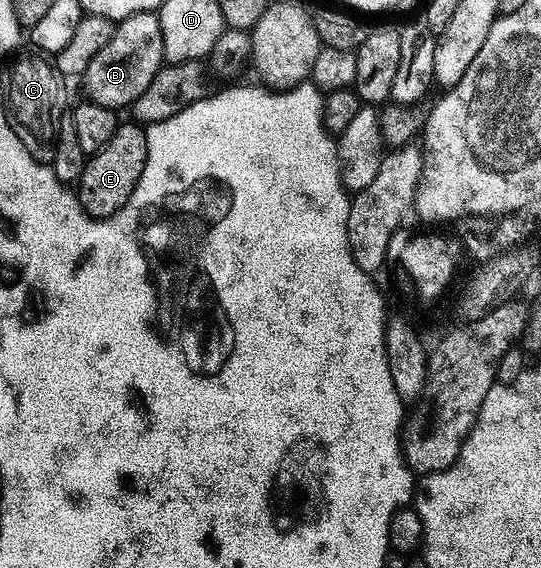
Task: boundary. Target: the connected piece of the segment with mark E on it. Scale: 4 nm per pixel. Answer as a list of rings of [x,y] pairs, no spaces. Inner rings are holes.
[[[117,123],[114,134],[102,150],[91,153],[84,161],[84,169],[79,180],[75,181],[74,191],[80,200],[80,206],[88,217],[94,220],[110,218],[134,194],[134,186],[138,186],[138,178],[142,178],[142,170],[146,166],[146,131],[139,123]]]

